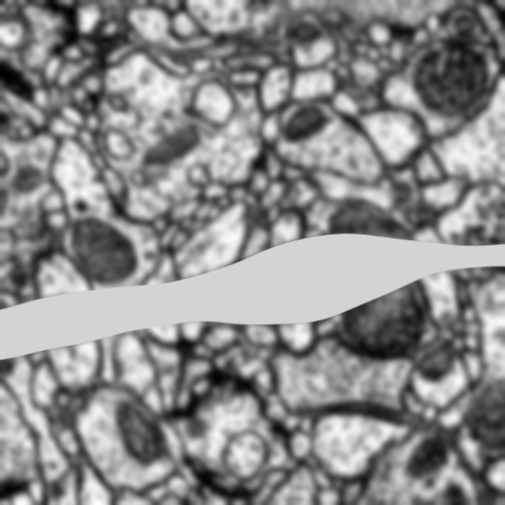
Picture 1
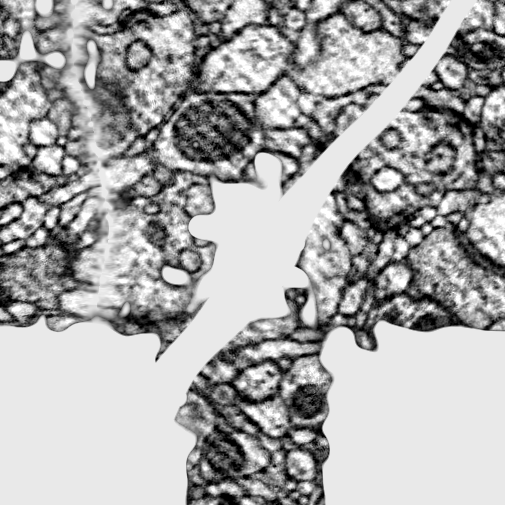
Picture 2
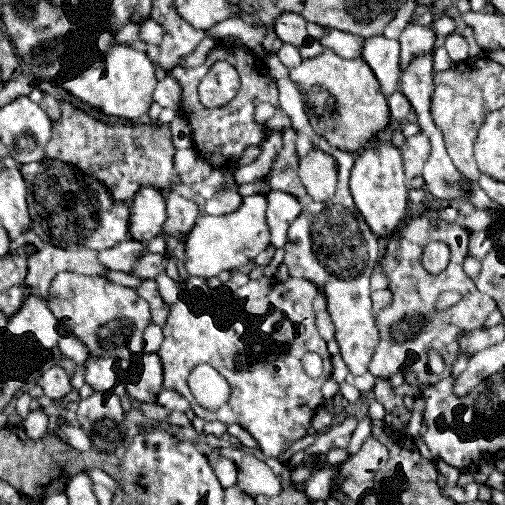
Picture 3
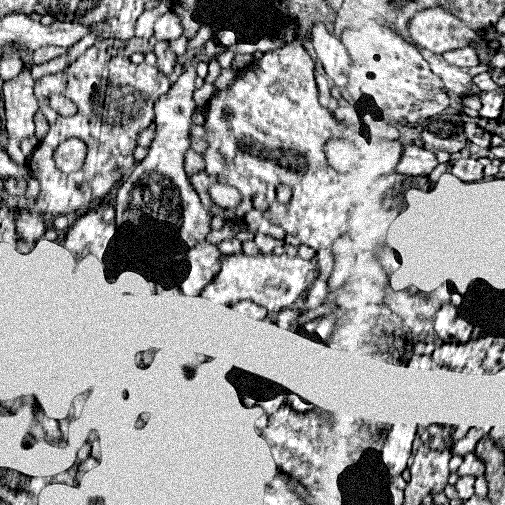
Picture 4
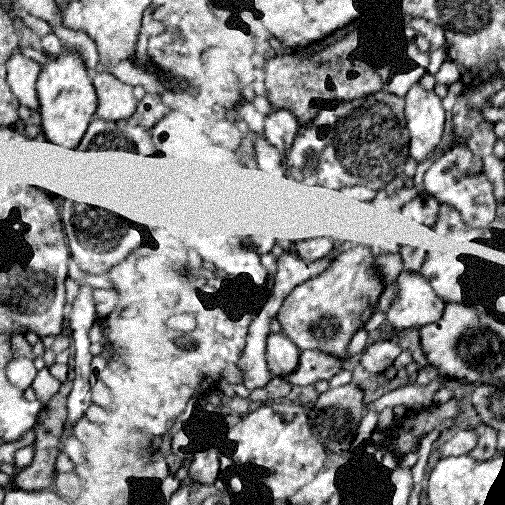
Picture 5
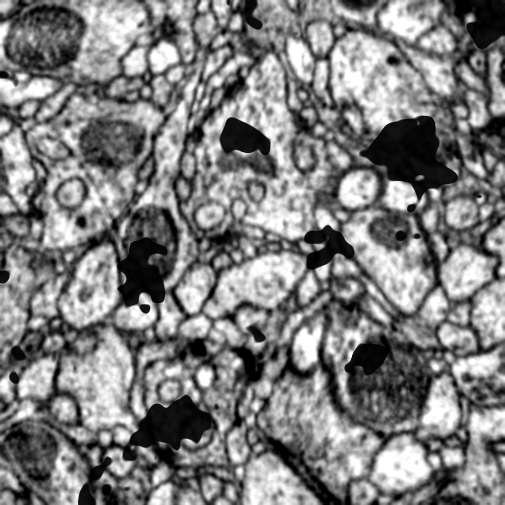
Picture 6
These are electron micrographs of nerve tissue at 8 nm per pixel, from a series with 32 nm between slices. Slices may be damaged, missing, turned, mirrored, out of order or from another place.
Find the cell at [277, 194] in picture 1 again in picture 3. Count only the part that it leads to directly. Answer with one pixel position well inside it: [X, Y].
[149, 264]

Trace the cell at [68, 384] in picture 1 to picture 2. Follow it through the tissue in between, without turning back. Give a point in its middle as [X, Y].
[248, 64]

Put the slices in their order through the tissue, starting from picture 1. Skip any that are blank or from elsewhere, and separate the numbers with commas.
1, 3, 4, 6, 2, 5

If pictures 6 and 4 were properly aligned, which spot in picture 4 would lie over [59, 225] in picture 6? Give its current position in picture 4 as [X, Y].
[54, 189]

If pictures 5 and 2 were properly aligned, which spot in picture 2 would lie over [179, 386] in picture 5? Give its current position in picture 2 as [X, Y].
[123, 293]

